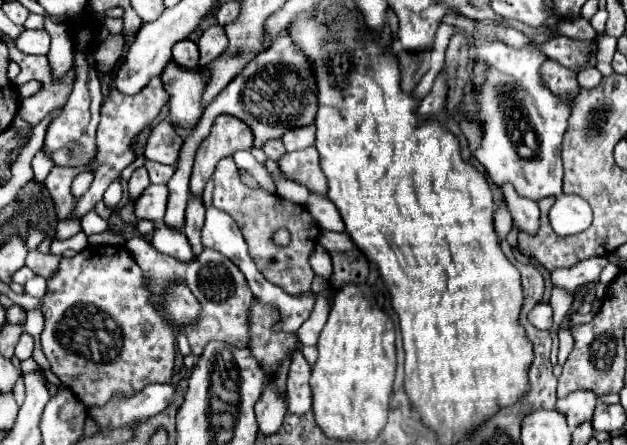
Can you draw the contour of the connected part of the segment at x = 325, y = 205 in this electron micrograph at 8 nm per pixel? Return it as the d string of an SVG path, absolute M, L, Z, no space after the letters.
M309 194L307 200L307 210L311 212L313 220L323 228L323 230L333 230L333 232L343 232L343 220L337 212L337 208L329 202L329 198L319 196L319 194Z

